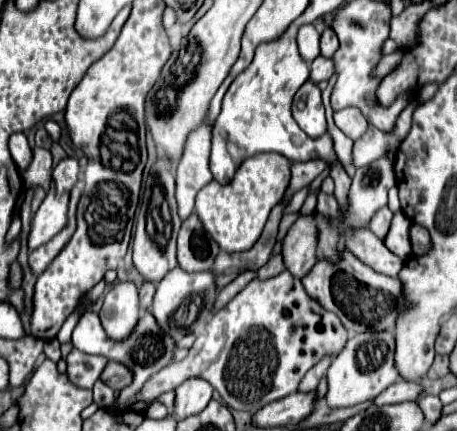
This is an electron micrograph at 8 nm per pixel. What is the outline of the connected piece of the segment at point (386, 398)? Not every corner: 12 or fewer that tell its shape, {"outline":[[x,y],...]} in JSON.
{"outline":[[396,380],[374,404],[398,404],[416,400],[422,386],[416,382]]}

